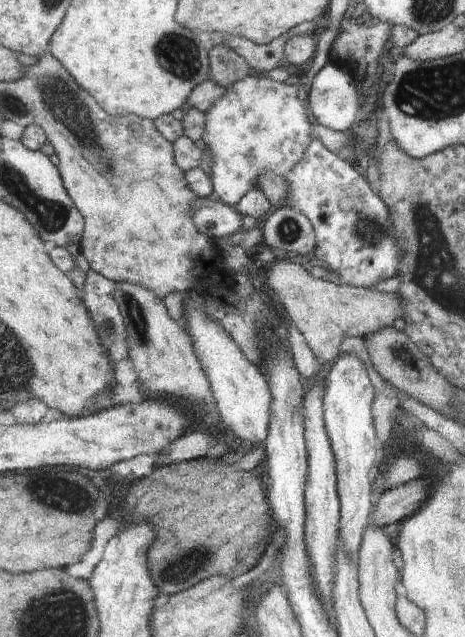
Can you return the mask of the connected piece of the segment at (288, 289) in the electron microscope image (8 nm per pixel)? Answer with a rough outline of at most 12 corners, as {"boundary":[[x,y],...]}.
{"boundary":[[276,259],[265,285],[323,364],[403,316],[396,292]]}

